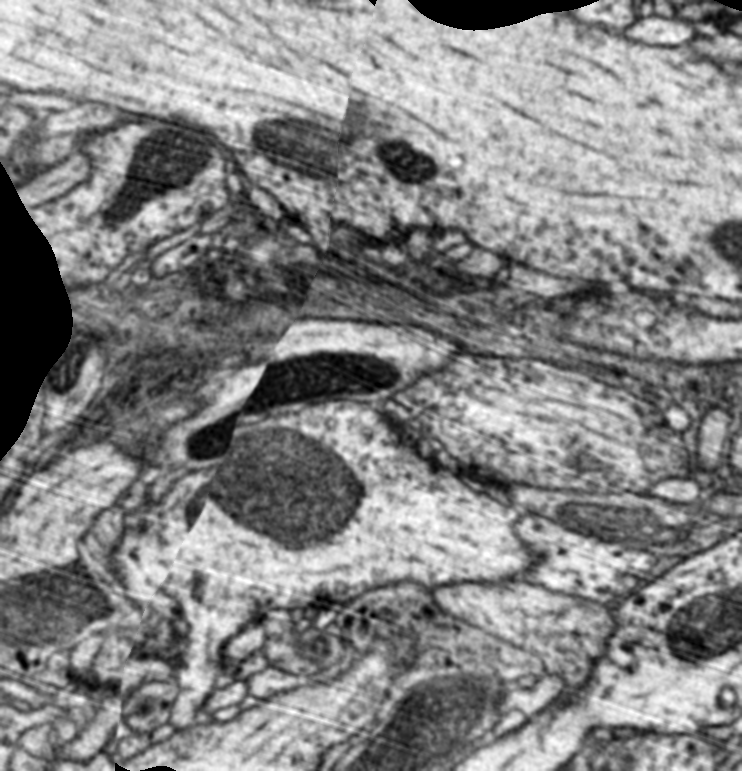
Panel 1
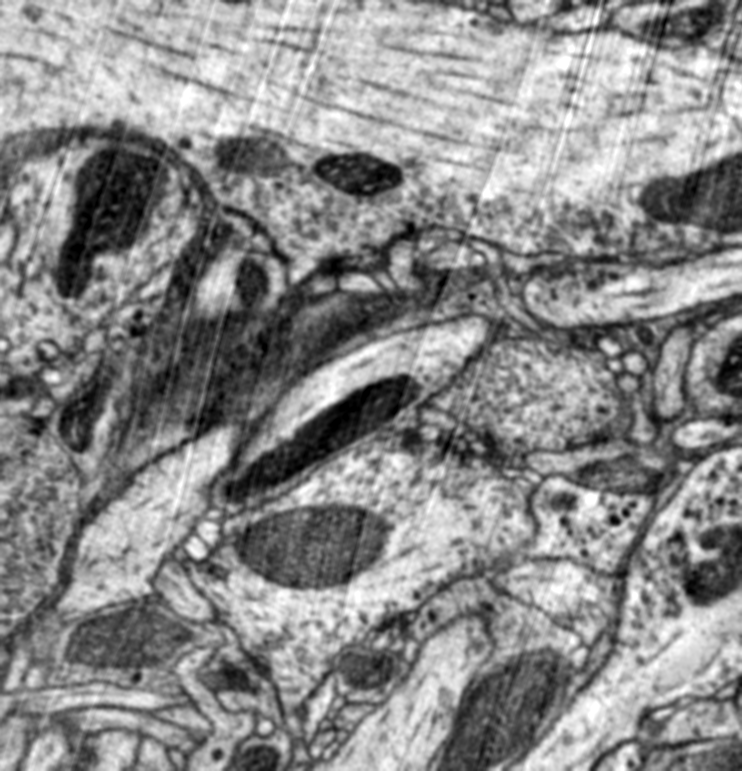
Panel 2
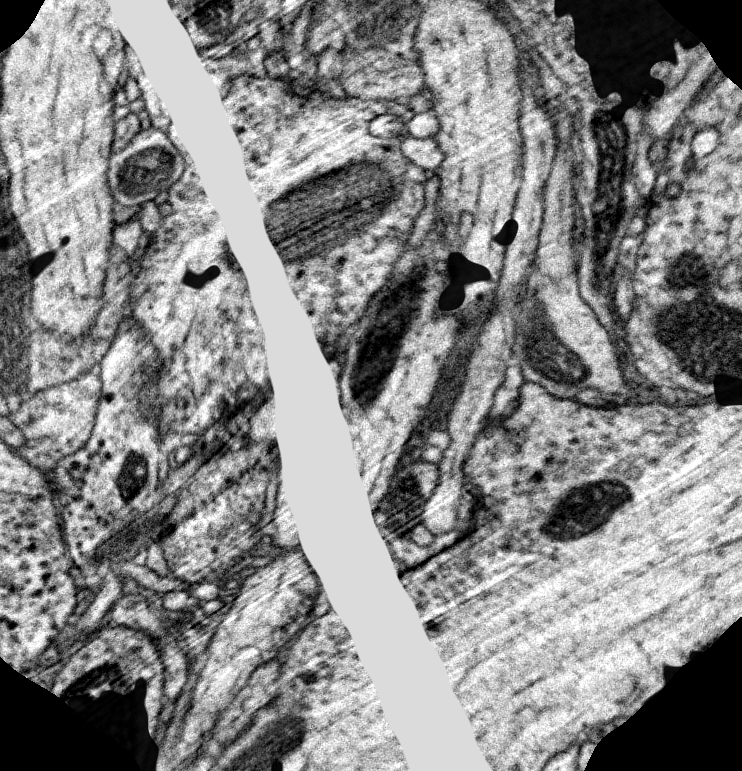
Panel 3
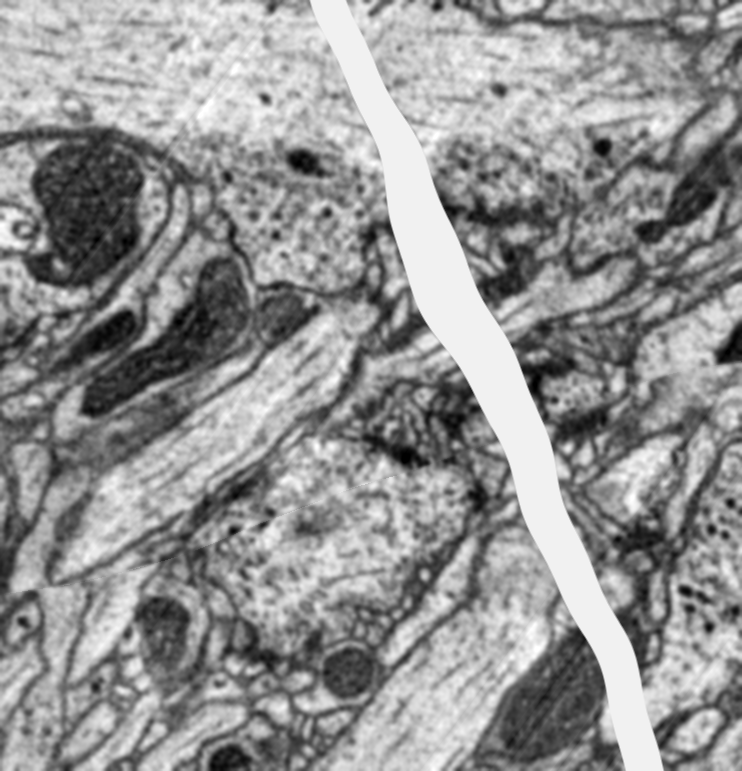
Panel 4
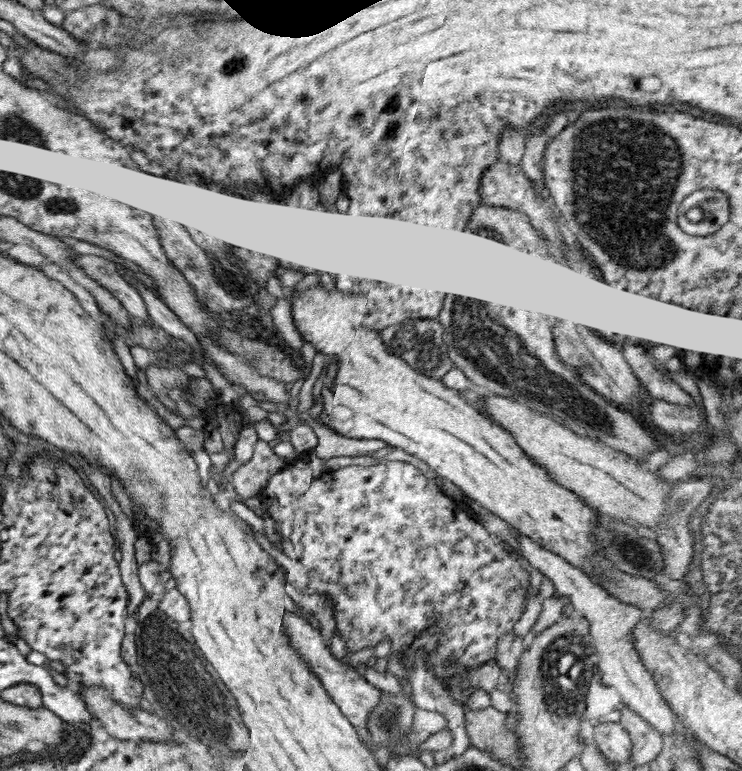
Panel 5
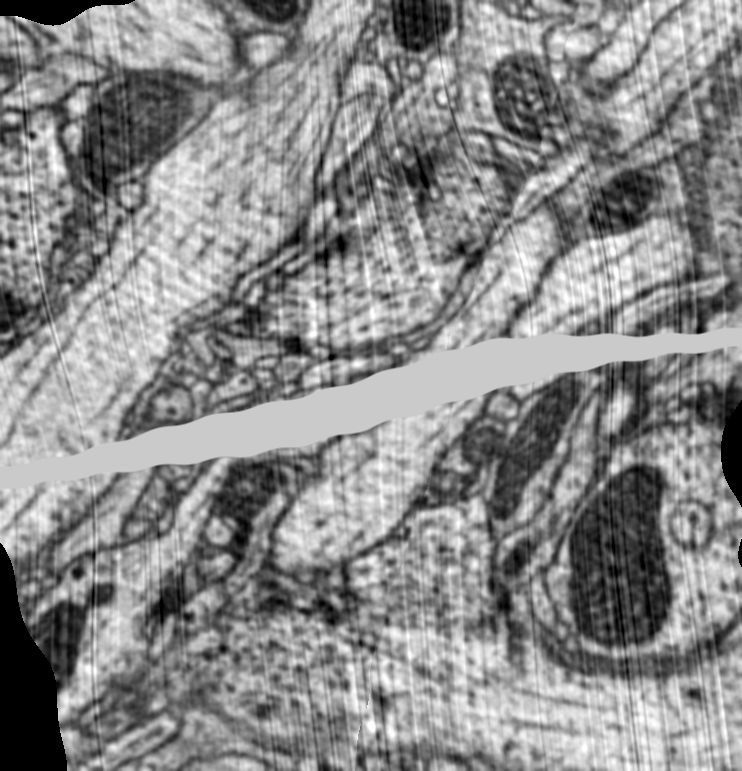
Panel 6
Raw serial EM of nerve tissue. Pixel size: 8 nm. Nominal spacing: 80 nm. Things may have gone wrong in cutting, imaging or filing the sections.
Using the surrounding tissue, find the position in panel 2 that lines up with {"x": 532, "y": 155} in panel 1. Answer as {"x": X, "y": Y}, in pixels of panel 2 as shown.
{"x": 492, "y": 148}

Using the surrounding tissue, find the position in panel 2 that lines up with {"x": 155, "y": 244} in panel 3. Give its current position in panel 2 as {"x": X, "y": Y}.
{"x": 398, "y": 605}

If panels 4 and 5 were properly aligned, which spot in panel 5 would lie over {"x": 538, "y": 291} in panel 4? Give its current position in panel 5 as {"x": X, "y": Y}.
{"x": 206, "y": 306}

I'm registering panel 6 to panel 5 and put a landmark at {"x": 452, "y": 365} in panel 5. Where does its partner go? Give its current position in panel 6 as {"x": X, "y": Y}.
{"x": 496, "y": 432}

